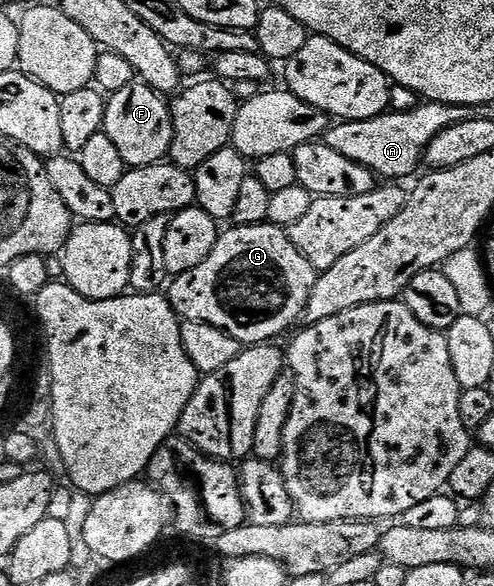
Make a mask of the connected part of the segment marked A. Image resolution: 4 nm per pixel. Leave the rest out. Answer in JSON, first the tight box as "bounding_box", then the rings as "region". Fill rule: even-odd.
{"bounding_box":[323,102,474,182],"region":[[[425,102],[410,113],[390,110],[371,120],[343,120],[334,123],[325,133],[323,142],[331,146],[331,150],[343,154],[343,158],[351,158],[351,162],[359,162],[359,166],[367,166],[382,181],[401,182],[404,176],[409,176],[417,167],[422,167],[425,151],[438,134],[451,126],[472,120],[474,116],[474,109],[471,108]]]}

